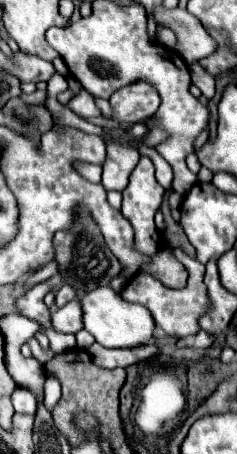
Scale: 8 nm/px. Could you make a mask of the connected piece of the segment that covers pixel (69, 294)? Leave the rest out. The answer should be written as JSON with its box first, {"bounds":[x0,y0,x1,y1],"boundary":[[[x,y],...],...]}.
{"bounds":[56,284,76,306],"boundary":[[[62,284],[62,288],[56,292],[56,306],[64,306],[66,302],[74,300],[76,298],[76,288],[70,286],[70,284]]]}

